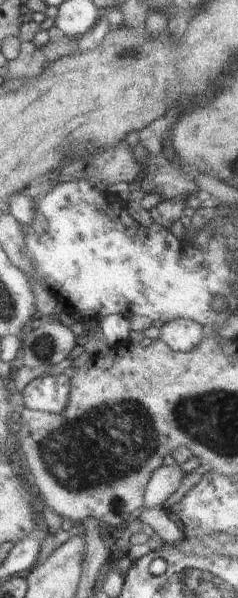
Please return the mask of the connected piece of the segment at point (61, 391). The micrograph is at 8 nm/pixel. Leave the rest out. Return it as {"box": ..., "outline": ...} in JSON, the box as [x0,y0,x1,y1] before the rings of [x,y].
{"box":[22,372,70,415],"outline":[[[66,372],[36,378],[22,392],[26,408],[62,415],[70,401],[70,376]]]}

